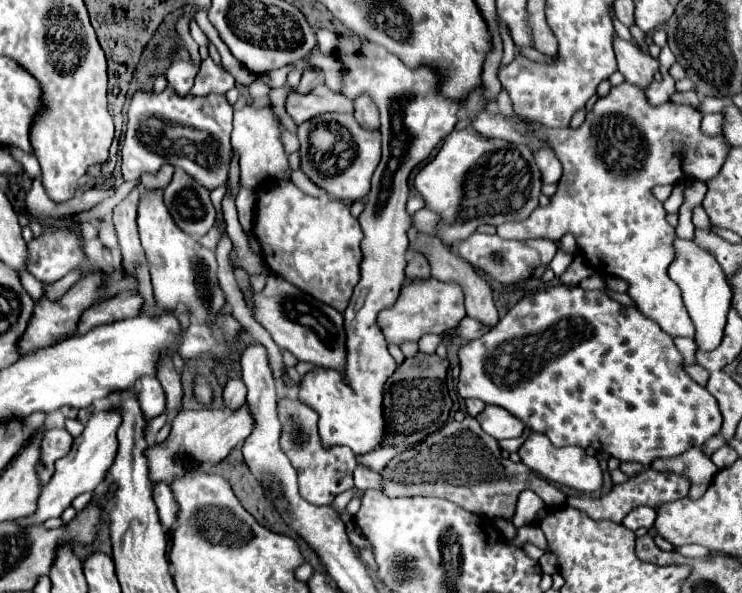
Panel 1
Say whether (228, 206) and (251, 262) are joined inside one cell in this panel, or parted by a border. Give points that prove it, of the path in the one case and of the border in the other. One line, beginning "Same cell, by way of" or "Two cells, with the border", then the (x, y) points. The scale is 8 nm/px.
Same cell, by way of (236, 234)

